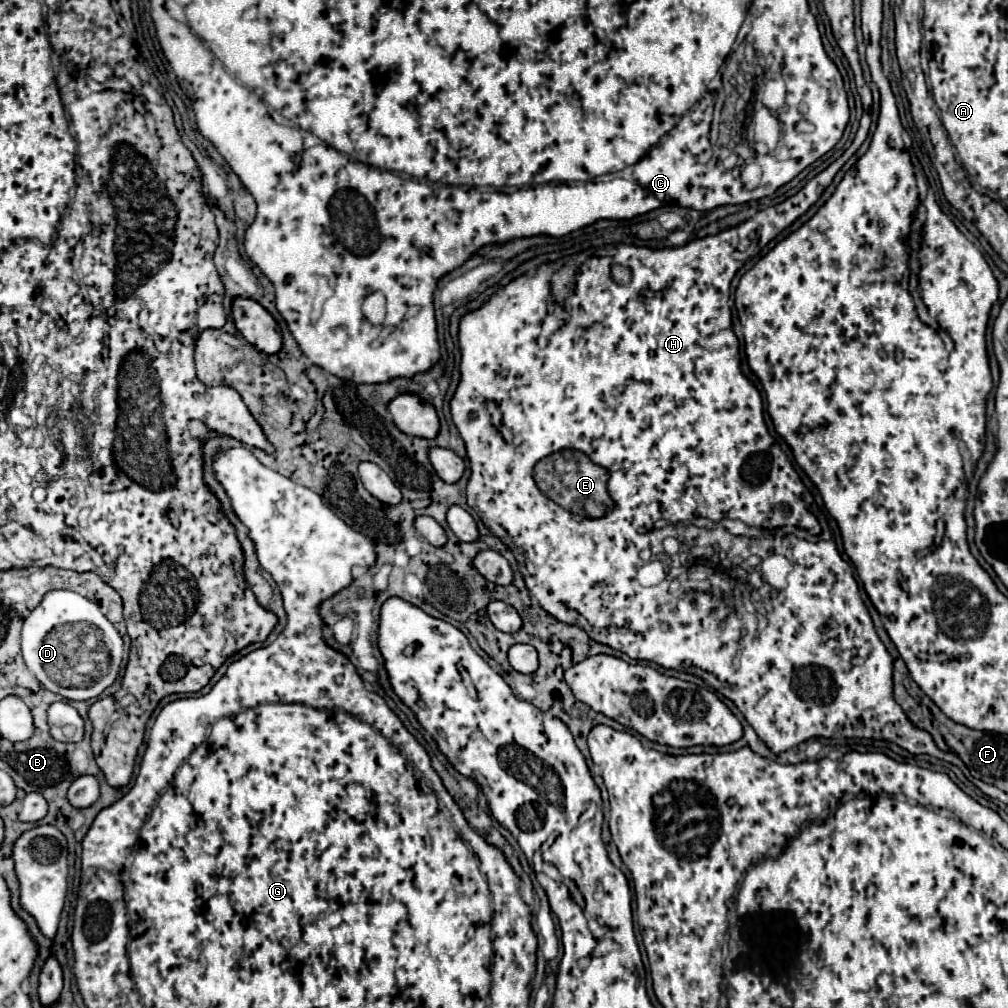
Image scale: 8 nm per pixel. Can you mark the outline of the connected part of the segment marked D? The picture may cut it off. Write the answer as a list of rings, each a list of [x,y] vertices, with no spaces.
[[[53,589],[23,621],[21,655],[39,683],[71,701],[101,695],[121,669],[123,641],[99,607],[75,591]]]

